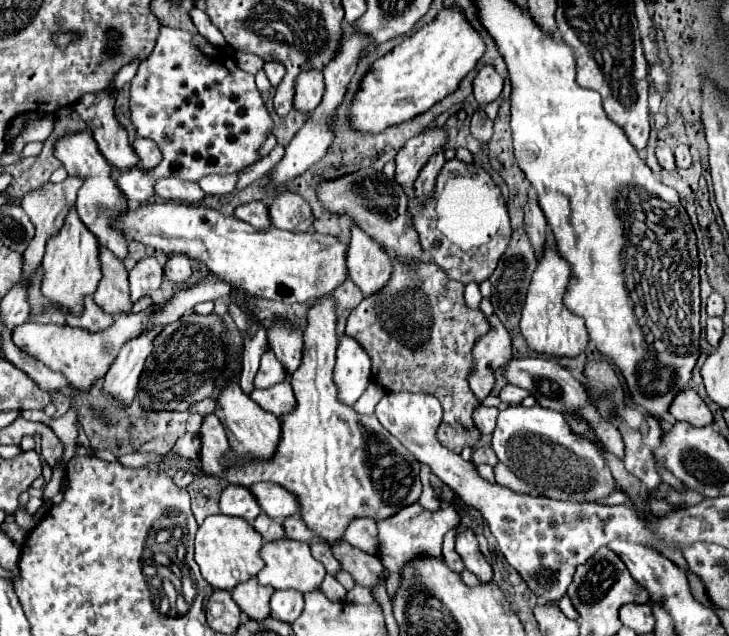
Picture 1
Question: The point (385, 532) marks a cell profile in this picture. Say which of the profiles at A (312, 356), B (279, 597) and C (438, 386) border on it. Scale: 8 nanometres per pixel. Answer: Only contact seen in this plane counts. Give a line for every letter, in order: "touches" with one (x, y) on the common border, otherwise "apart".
A: touches (396, 510)
B: apart
C: apart

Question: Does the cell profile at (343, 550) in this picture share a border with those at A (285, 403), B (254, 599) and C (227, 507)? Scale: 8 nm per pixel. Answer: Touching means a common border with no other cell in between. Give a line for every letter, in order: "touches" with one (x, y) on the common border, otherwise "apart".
A: apart
B: apart
C: apart

